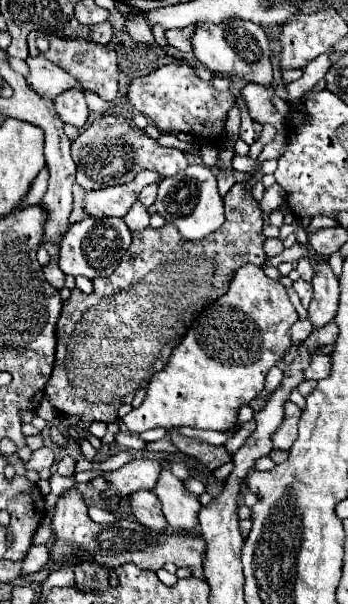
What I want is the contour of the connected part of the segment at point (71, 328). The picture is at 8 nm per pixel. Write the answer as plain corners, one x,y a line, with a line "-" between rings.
235,183
235,185
231,187
231,191
229,191
229,195
227,195
227,199
225,199
225,213
227,213
227,215
225,215
225,223
221,225
221,229
215,231
215,233
211,233
211,235
207,235
207,237
201,239
201,241
185,241
185,239
181,239
181,235
179,235
179,233
175,231
175,227
171,227
171,225
163,225
161,229
147,227
147,229
141,231
141,233
133,233
133,241
131,241
127,253
123,255
121,263
117,265
117,269
113,271
111,277
97,277
97,279
93,281
93,287
95,287
95,289
93,289
91,295
85,295
85,293
79,291
79,289
73,289
73,291
71,291
71,297
69,297
67,301
63,301
63,309
61,309
61,315
59,315
59,321
57,321
55,367
53,367
53,373
51,373
49,383
45,385
45,395
47,395
49,403
51,403
59,413
63,413
63,415
67,415
67,417
77,417
81,423
93,423
93,421
111,423
111,421
115,421
119,407
121,407
123,403
131,403
129,397
133,397
135,391
147,387
149,381
151,381
151,377
153,377
155,373
159,373
159,371
165,369
165,365
169,363
169,357
171,357
173,349
183,341
187,329
191,327
191,323
193,323
191,317
195,317
199,311
203,311
203,307
207,307
209,303
213,303
217,297
221,297
221,295
227,291
227,287
229,287
229,283
231,283
231,279
233,279
233,275
235,275
235,271
237,271
239,267
243,267
243,265
247,265
247,263
263,265
263,263
267,261
267,255
265,255
265,251
263,251
263,241
265,241
265,237
263,237
263,233
261,233
261,229
263,229
263,213
261,213
261,209
259,209
257,201
255,201
251,195
245,193
245,183

